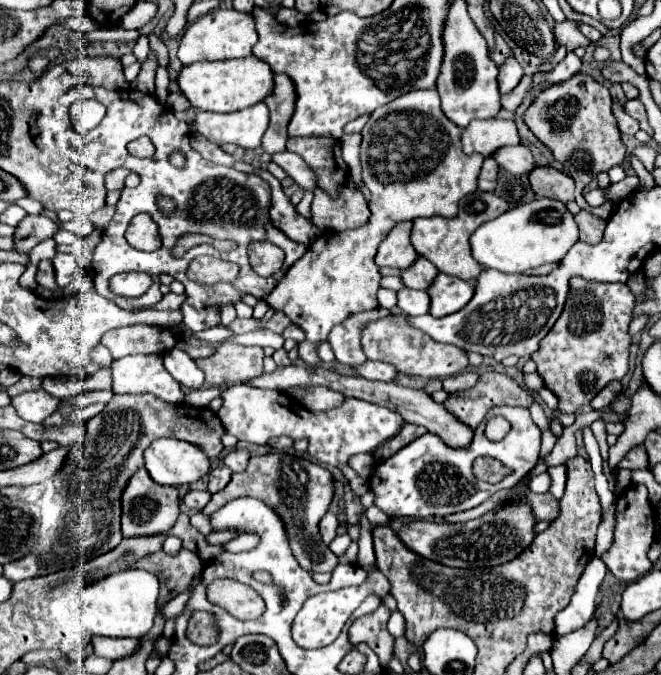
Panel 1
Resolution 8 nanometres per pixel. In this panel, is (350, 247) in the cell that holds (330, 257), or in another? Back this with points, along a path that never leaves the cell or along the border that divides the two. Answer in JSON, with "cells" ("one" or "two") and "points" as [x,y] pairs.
{"cells":"one","points":[[340,251]]}

